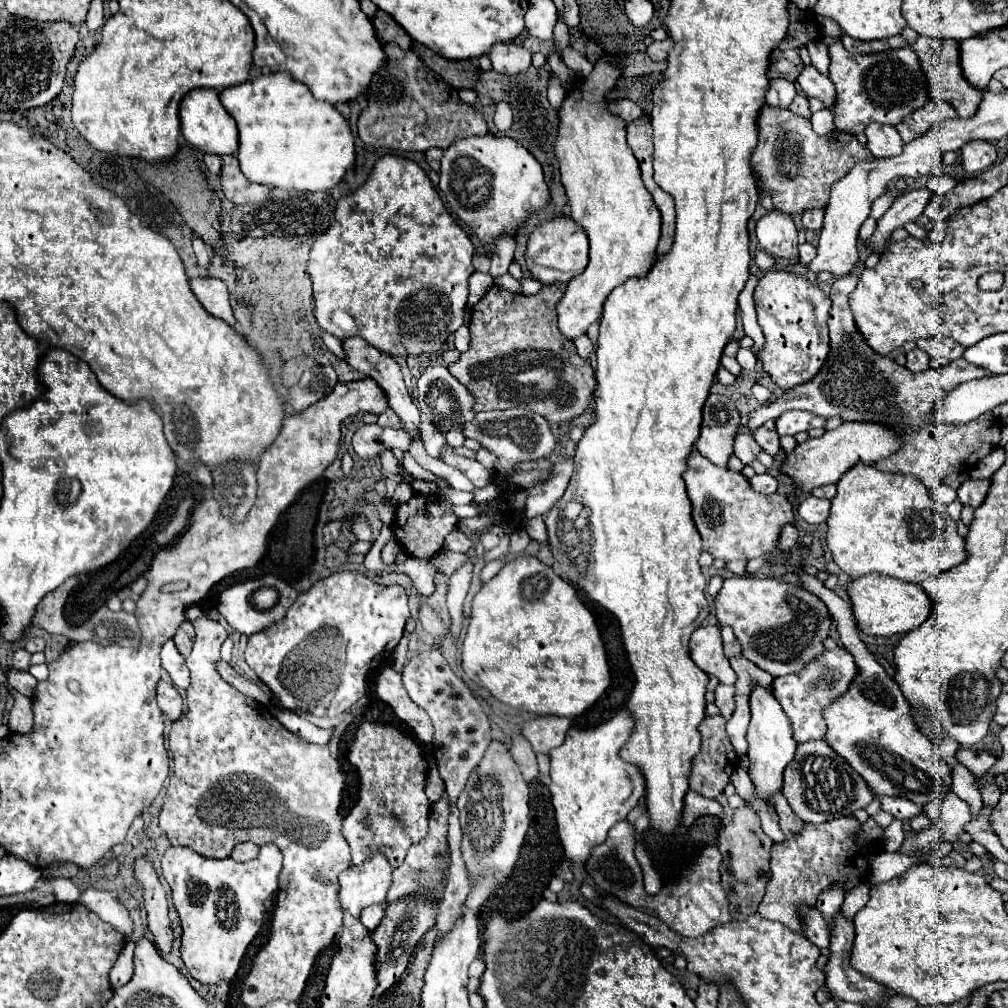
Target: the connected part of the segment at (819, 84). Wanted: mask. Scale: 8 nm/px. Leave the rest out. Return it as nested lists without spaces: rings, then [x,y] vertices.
[[[805,67],[799,75],[799,85],[801,89],[807,93],[807,97],[815,97],[819,101],[823,101],[823,105],[827,109],[831,109],[835,105],[835,87],[831,83],[829,77],[821,75],[815,67]]]

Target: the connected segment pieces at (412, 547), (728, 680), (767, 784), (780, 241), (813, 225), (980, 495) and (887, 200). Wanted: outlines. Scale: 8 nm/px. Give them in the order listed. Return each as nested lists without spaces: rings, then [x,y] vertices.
[[[413,493],[411,499],[403,505],[397,507],[397,519],[403,517],[403,521],[397,521],[393,525],[393,533],[395,539],[403,545],[403,549],[417,559],[431,559],[435,557],[441,549],[443,549],[443,541],[445,537],[455,529],[457,525],[457,517],[453,513],[453,505],[447,503],[445,499],[441,499],[437,493]]]
[[[701,625],[691,633],[691,657],[707,673],[717,677],[723,685],[733,685],[737,675],[729,665],[729,659],[723,653],[721,627],[719,625]]]
[[[761,687],[751,693],[751,725],[747,731],[747,743],[749,743],[749,751],[747,751],[749,777],[755,785],[757,799],[761,803],[773,805],[771,797],[775,793],[779,793],[783,787],[783,771],[793,761],[797,743],[793,739],[791,723],[789,723],[787,715],[783,713],[779,701],[773,697],[771,691],[761,689]]]
[[[773,209],[757,221],[757,239],[759,245],[771,253],[785,259],[797,257],[797,227],[793,217]]]
[[[821,209],[805,211],[801,217],[801,223],[803,223],[803,229],[807,229],[807,231],[819,231],[823,225],[823,211]]]
[[[967,479],[957,489],[957,497],[961,505],[971,505],[973,509],[977,509],[983,503],[987,491],[989,491],[989,479]]]
[[[883,193],[879,199],[875,199],[875,203],[873,203],[873,207],[871,207],[871,217],[873,219],[879,219],[889,207],[891,207],[891,203],[893,203],[893,195],[891,193]]]

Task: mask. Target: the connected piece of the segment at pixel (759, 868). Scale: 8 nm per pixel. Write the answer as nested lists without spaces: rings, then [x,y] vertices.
[[[745,803],[735,809],[733,821],[719,831],[719,851],[723,855],[721,859],[721,887],[729,901],[729,911],[735,921],[745,921],[749,915],[757,911],[757,905],[761,903],[765,895],[767,879],[771,877],[769,871],[769,853],[771,853],[773,841],[763,833],[759,815]]]

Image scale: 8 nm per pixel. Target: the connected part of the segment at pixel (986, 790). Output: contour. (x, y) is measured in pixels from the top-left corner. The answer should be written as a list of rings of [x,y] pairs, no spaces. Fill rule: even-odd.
[[[995,783],[985,785],[985,787],[981,789],[981,797],[983,797],[983,805],[985,805],[985,807],[995,807],[997,801],[999,801],[999,795],[1001,795],[1001,789],[999,789]]]

